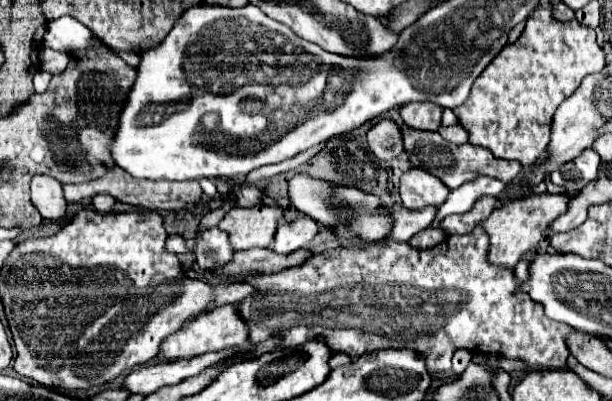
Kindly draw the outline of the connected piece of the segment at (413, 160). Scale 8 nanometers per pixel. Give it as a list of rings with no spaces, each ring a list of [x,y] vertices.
[[[400,125],[400,129],[402,129],[402,139],[404,139],[404,151],[410,155],[410,165],[416,167],[416,169],[424,169],[424,171],[432,173],[434,177],[442,179],[442,183],[450,189],[456,189],[462,183],[472,181],[478,175],[490,175],[490,177],[502,179],[504,183],[510,183],[520,173],[518,161],[496,159],[496,157],[492,157],[492,153],[488,149],[474,147],[474,145],[468,145],[468,143],[464,143],[464,145],[448,143],[440,137],[438,131],[406,129],[406,125]]]

